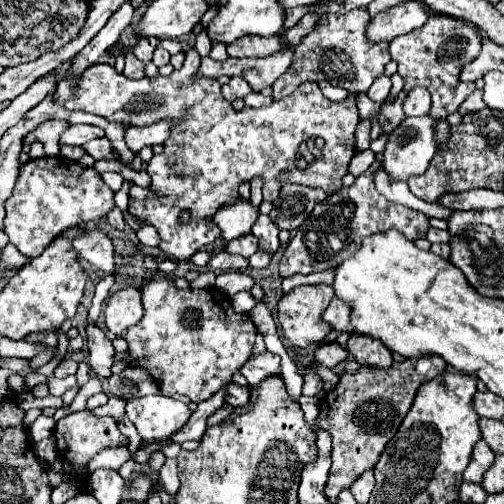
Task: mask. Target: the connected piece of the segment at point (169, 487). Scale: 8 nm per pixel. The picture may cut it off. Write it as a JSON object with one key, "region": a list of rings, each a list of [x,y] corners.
{"region":[[[167,458],[163,468],[159,470],[159,476],[161,476],[161,482],[165,486],[165,490],[175,496],[177,490],[179,490],[179,476],[177,476],[177,462],[173,458]]]}

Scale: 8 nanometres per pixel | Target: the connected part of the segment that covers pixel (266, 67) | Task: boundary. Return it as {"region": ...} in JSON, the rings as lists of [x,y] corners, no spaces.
{"region":[[[279,50],[279,52],[275,52],[273,56],[267,56],[267,58],[227,58],[225,62],[215,62],[211,58],[203,58],[199,74],[209,76],[209,78],[217,78],[221,74],[225,74],[225,76],[243,76],[255,92],[261,92],[263,88],[269,88],[281,74],[285,74],[285,70],[291,64],[293,64],[293,50]]]}

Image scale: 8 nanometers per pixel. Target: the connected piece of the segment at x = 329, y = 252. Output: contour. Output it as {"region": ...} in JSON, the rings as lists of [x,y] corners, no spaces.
{"region":[[[373,162],[373,166],[361,174],[351,188],[341,188],[325,202],[317,204],[307,220],[301,224],[279,264],[279,276],[289,278],[293,274],[313,274],[327,268],[337,268],[341,262],[351,258],[359,248],[365,236],[385,232],[389,228],[399,230],[407,240],[425,238],[429,230],[429,218],[423,212],[411,210],[403,204],[393,204],[385,196],[381,196],[373,184],[373,172],[379,170],[381,164]]]}

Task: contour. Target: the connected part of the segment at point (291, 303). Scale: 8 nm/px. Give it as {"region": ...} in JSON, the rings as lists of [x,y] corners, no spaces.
{"region":[[[327,284],[319,286],[297,286],[293,292],[285,294],[279,300],[279,322],[283,328],[283,336],[287,344],[295,348],[307,348],[313,342],[325,340],[325,336],[331,332],[331,326],[323,320],[323,312],[329,306],[329,300],[333,298],[333,288]]]}

